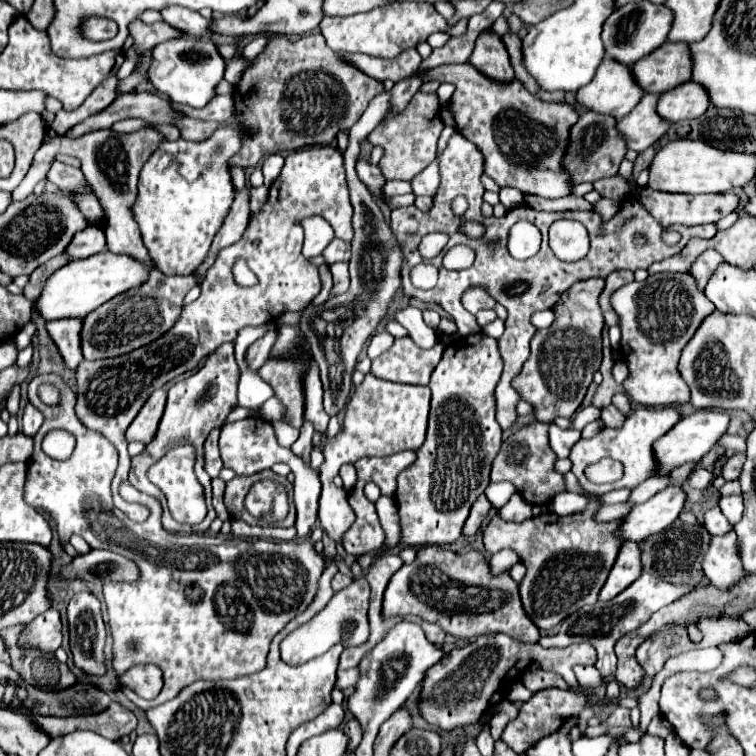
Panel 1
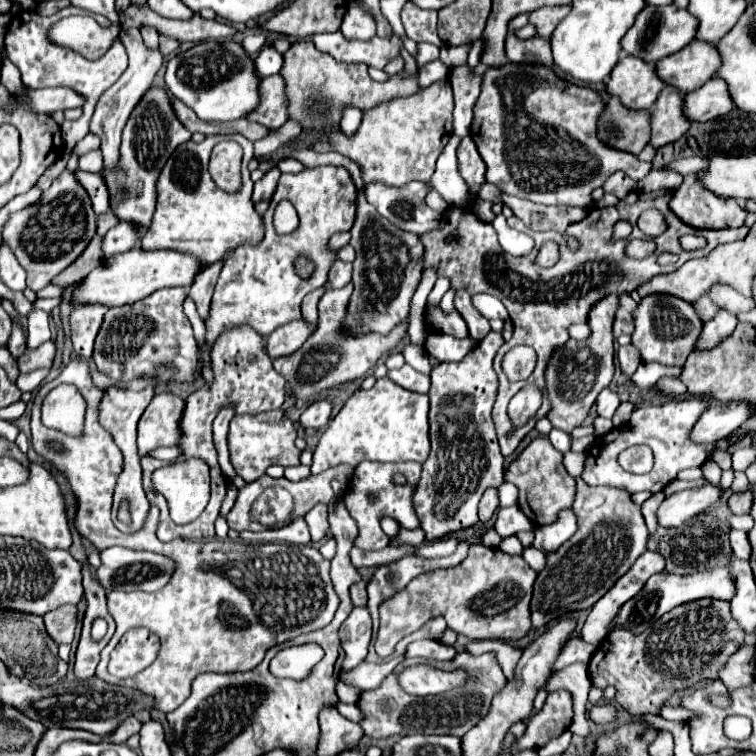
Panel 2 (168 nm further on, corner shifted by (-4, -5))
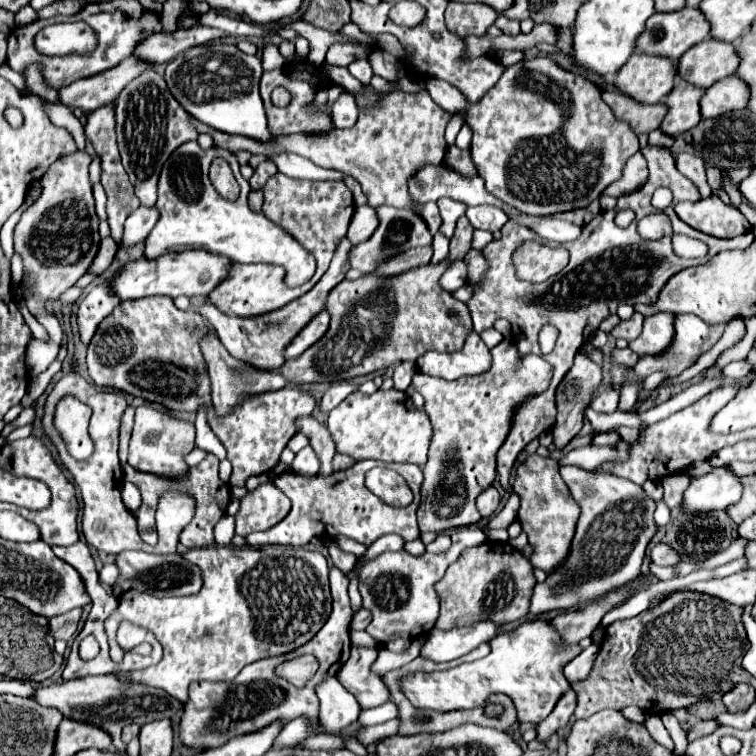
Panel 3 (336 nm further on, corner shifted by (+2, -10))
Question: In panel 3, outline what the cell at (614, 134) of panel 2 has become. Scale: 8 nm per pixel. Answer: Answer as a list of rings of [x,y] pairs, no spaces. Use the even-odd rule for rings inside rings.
[[[604,91],[602,99],[610,105],[610,109],[618,119],[630,123],[636,135],[650,133],[652,129],[660,127],[664,113],[668,113],[666,103],[656,103],[656,105],[636,103],[636,99],[628,99],[628,95],[620,91]]]

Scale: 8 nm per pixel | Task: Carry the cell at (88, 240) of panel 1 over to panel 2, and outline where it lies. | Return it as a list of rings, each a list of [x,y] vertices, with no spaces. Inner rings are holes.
[[[120,222],[106,232],[106,236],[102,240],[102,252],[106,258],[110,258],[118,252],[132,250],[134,246],[138,246],[138,242],[140,242],[138,228],[132,226],[130,222]]]

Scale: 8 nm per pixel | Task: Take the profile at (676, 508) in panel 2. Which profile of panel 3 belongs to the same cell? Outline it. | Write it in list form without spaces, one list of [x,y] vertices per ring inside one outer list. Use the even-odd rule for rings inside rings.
[[[726,467],[712,469],[710,473],[692,479],[684,493],[682,509],[688,513],[726,509],[742,497],[742,483],[736,473]]]

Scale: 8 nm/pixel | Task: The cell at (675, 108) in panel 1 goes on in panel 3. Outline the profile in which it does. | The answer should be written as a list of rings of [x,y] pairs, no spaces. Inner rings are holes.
[[[738,75],[720,79],[712,87],[708,87],[706,95],[702,97],[704,119],[744,107],[748,107],[748,83],[744,83]]]

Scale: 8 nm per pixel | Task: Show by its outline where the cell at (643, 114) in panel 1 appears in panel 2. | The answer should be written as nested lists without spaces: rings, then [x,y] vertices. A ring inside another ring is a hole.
[[[666,86],[658,96],[654,110],[650,110],[650,146],[660,148],[670,144],[678,140],[688,128],[690,120],[686,120],[682,114],[682,98],[678,90]]]

